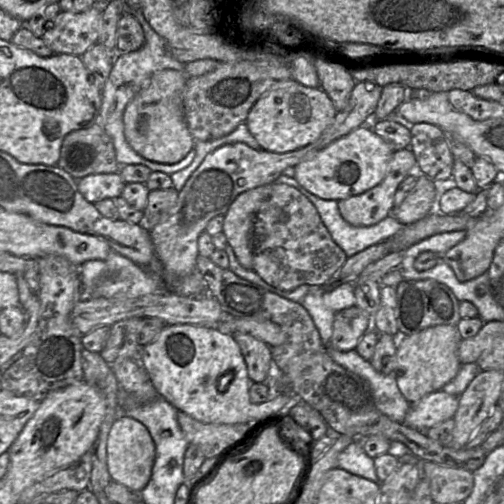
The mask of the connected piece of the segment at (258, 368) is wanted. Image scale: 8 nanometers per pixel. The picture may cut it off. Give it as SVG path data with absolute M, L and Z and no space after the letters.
M249 334L232 335L245 359L248 375L252 383L265 383L272 360L271 347Z

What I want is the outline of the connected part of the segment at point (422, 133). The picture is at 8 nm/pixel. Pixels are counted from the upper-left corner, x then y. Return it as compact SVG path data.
M416 123L410 128L412 150L417 171L433 181L444 181L452 176L454 157L444 132L429 123Z

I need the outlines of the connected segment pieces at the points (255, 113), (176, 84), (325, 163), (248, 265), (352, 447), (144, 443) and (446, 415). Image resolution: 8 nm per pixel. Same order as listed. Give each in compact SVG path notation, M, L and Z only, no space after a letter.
M291 79L263 94L250 109L246 124L262 150L287 153L315 142L336 114L334 103L320 87L307 87Z
M164 69L155 72L147 86L142 88L128 103L123 114L124 136L128 144L147 160L175 164L194 148L184 115L185 72Z
M370 125L361 126L332 142L309 160L295 166L294 178L310 193L324 200L343 200L378 185L386 176L392 148Z
M267 184L241 193L224 216L223 232L227 242L238 262L246 269L253 269L252 231L255 216L271 191L271 184Z
M354 441L339 454L337 465L351 474L381 484L375 471L374 459L366 454L360 441Z
M125 414L115 420L107 441L107 465L113 481L139 493L149 483L156 457L155 442L147 427Z
M443 390L423 397L417 403L410 403L404 424L425 431L447 419L453 418L459 406L459 397Z

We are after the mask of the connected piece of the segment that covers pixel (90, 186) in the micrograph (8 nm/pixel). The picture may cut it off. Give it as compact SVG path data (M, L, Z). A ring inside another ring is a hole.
M118 172L88 175L77 180L78 191L92 204L120 197L125 185Z

